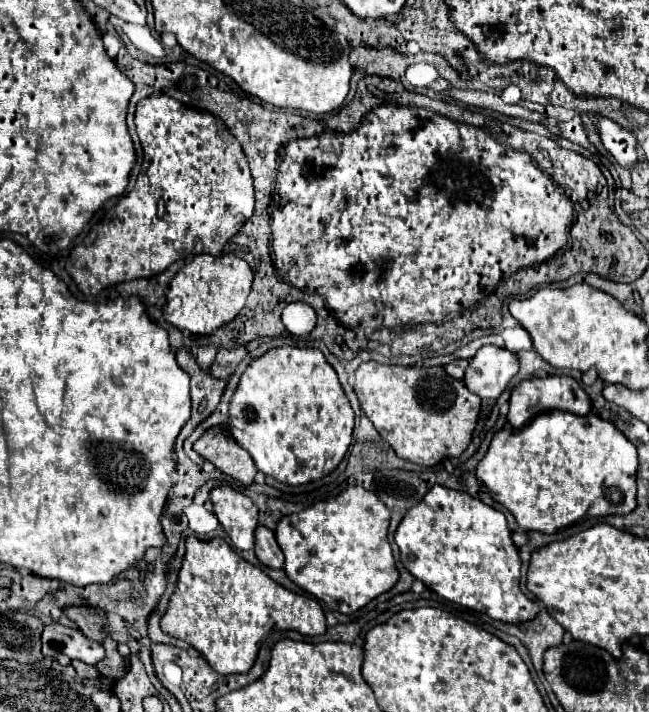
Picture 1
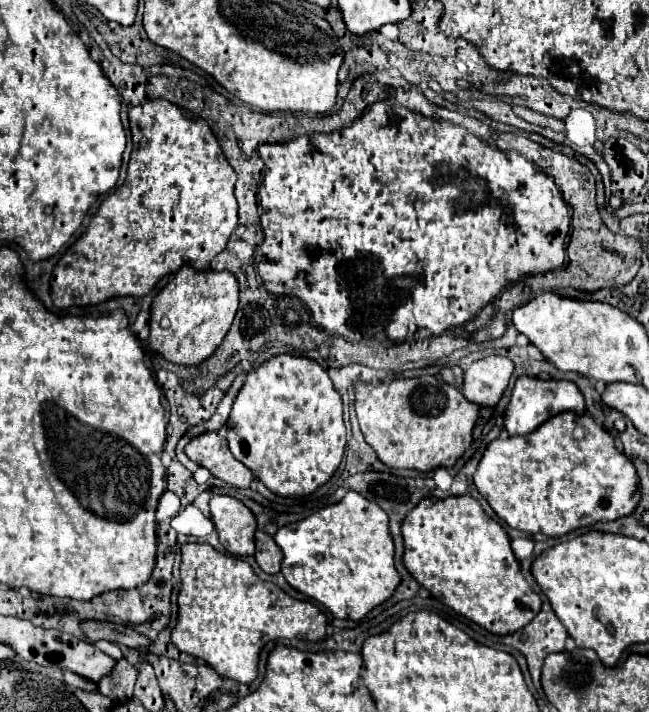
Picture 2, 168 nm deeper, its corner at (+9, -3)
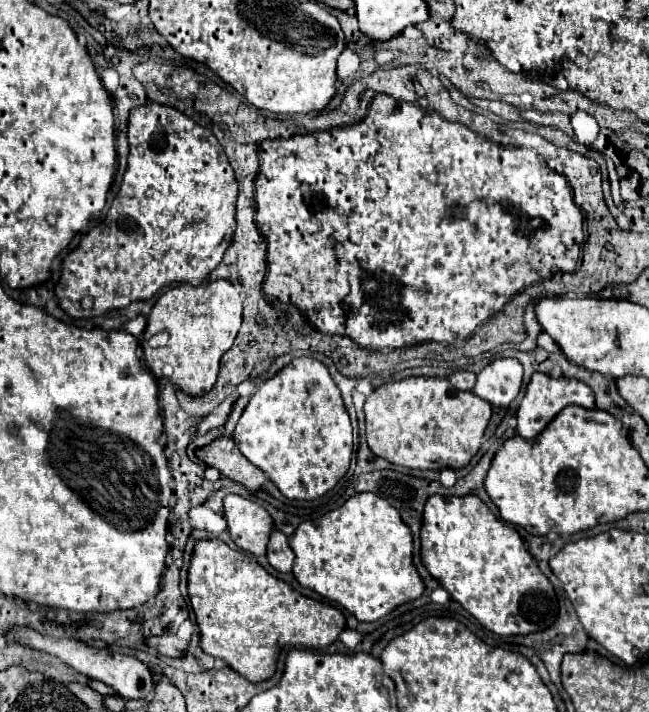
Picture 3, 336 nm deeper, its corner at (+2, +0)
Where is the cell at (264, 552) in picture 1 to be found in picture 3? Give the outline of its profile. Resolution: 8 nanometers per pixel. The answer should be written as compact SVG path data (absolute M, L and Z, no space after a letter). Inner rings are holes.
M275 529L271 533L269 545L267 545L267 561L269 561L269 565L275 567L277 571L289 573L291 565L293 565L293 559L295 559L295 553L291 551L291 547L287 543L287 537L281 531Z

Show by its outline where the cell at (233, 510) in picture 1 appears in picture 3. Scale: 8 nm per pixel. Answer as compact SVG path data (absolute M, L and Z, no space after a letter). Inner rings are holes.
M229 493L223 499L223 507L225 521L235 545L253 557L265 555L269 533L273 529L271 515L255 501L235 493Z

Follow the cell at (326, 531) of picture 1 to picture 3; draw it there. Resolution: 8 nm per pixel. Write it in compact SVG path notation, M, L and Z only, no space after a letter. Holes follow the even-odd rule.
M357 493L357 495L353 495L351 499L347 499L345 505L341 505L341 507L335 509L335 511L329 511L329 513L323 515L321 519L301 523L301 525L295 529L295 533L289 537L289 541L291 541L291 549L295 551L293 575L295 575L295 579L299 581L299 585L317 591L321 597L325 597L325 599L329 599L329 601L333 601L333 603L339 603L343 609L347 609L351 615L355 615L357 621L377 621L379 617L383 617L385 613L389 613L389 611L395 609L397 605L401 605L401 603L405 603L405 601L411 601L411 599L417 599L417 597L423 593L423 589L425 589L425 587L423 587L423 581L421 581L421 577L419 577L419 573L417 573L417 569L413 567L413 537L411 537L409 527L401 521L399 511L393 509L387 501L383 501L383 499L377 497L375 493Z

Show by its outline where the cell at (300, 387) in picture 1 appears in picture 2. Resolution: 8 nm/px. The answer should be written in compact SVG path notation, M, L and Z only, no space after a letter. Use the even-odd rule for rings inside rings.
M290 354L274 356L248 374L226 432L234 458L280 496L306 496L318 490L332 478L346 448L342 400L330 376L314 360Z

